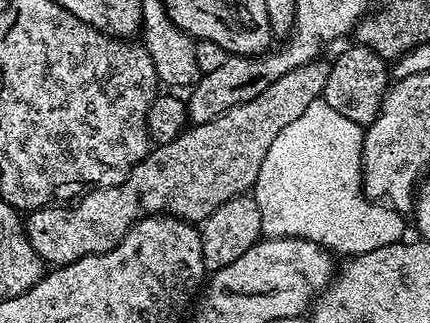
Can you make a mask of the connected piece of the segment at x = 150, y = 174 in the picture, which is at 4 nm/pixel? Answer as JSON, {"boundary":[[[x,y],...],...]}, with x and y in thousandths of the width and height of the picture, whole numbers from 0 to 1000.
{"boundary":[[[740,186],[695,211],[677,211],[667,235],[649,235],[649,248],[640,248],[621,285],[602,285],[593,310],[574,310],[574,322],[556,322],[488,378],[442,387],[407,433],[358,449],[337,492],[314,508],[286,570],[209,588],[167,632],[126,632],[65,653],[56,693],[72,768],[81,768],[98,811],[130,830],[165,817],[205,786],[237,786],[267,768],[309,697],[335,675],[400,669],[451,693],[474,687],[491,669],[491,656],[500,656],[500,644],[509,644],[509,632],[528,632],[528,619],[563,610],[572,594],[586,591],[602,545],[602,520],[612,520],[612,483],[621,483],[621,458],[630,458],[640,421],[649,421],[667,384],[679,384],[702,353],[714,322],[749,300],[765,207],[763,189]]]}

